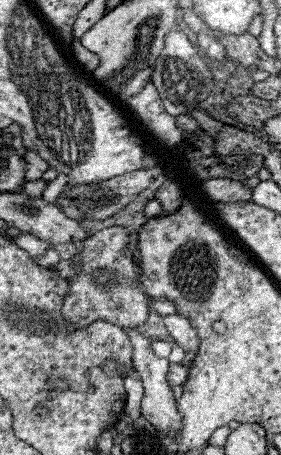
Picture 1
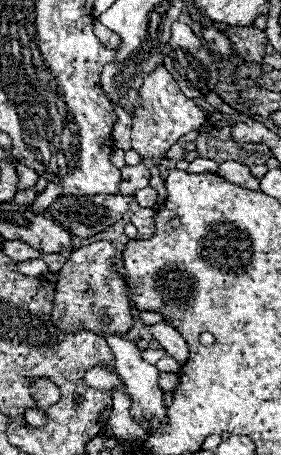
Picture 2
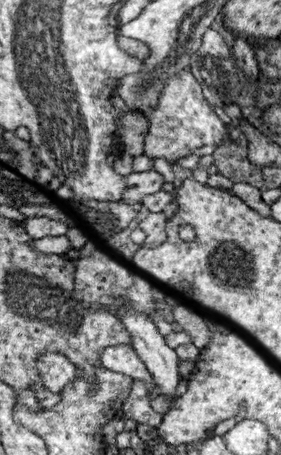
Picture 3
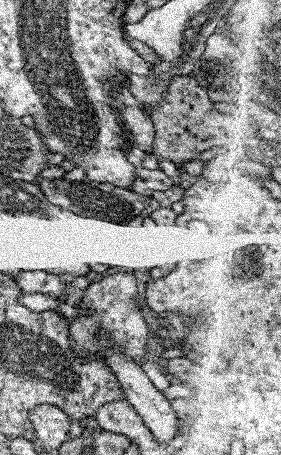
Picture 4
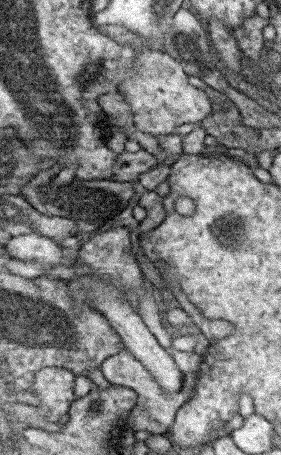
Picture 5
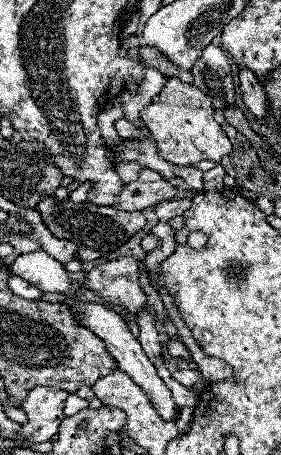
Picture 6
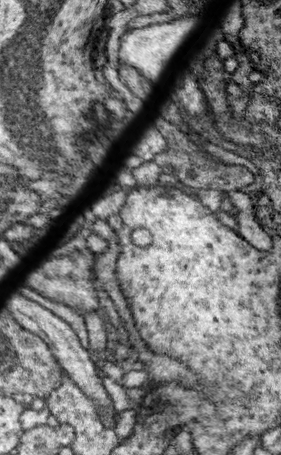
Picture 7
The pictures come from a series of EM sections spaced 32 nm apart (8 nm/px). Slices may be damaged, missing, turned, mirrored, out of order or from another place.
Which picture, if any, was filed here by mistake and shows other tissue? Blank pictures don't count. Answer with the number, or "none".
none

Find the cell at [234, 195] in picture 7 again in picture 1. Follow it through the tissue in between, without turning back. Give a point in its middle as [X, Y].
[267, 193]

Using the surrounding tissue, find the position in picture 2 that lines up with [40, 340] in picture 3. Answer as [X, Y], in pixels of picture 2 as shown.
[25, 365]

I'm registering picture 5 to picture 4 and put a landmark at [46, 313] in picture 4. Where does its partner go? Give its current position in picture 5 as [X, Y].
[42, 278]

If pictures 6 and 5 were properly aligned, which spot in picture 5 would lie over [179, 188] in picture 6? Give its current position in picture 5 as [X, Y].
[157, 155]

